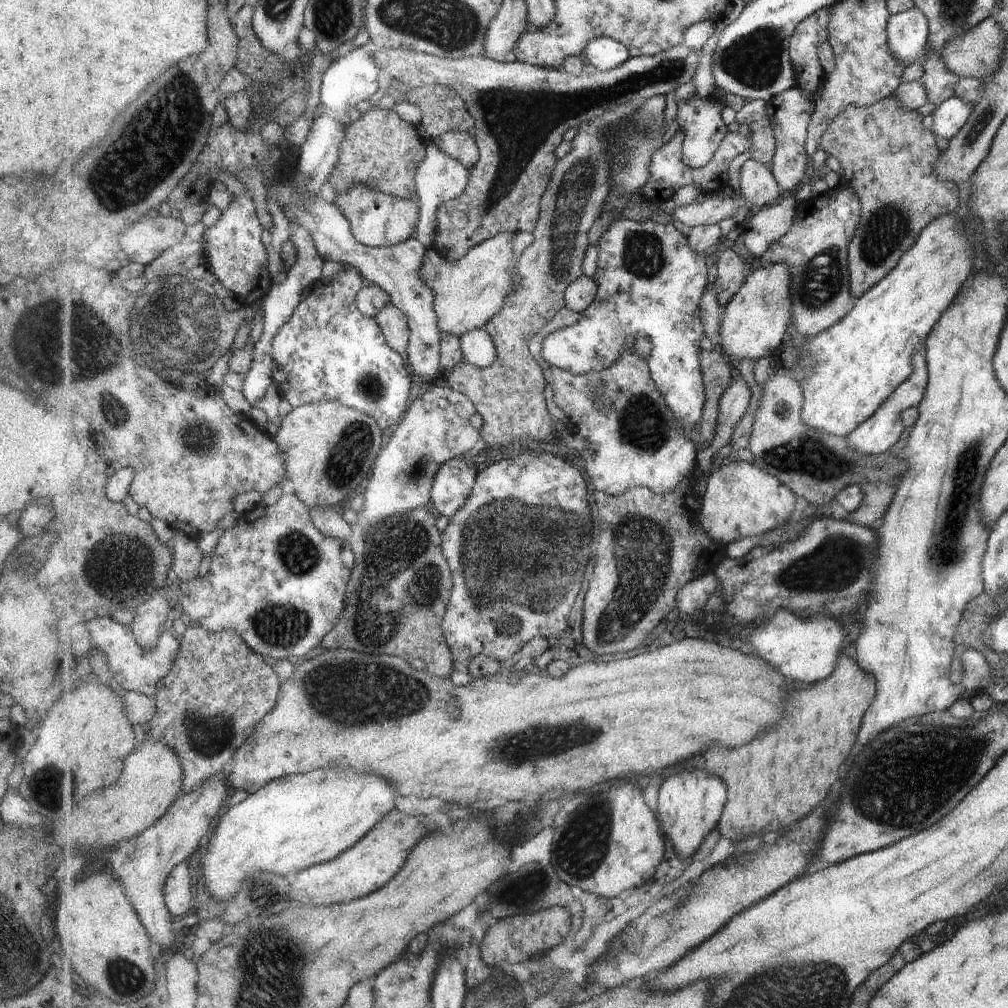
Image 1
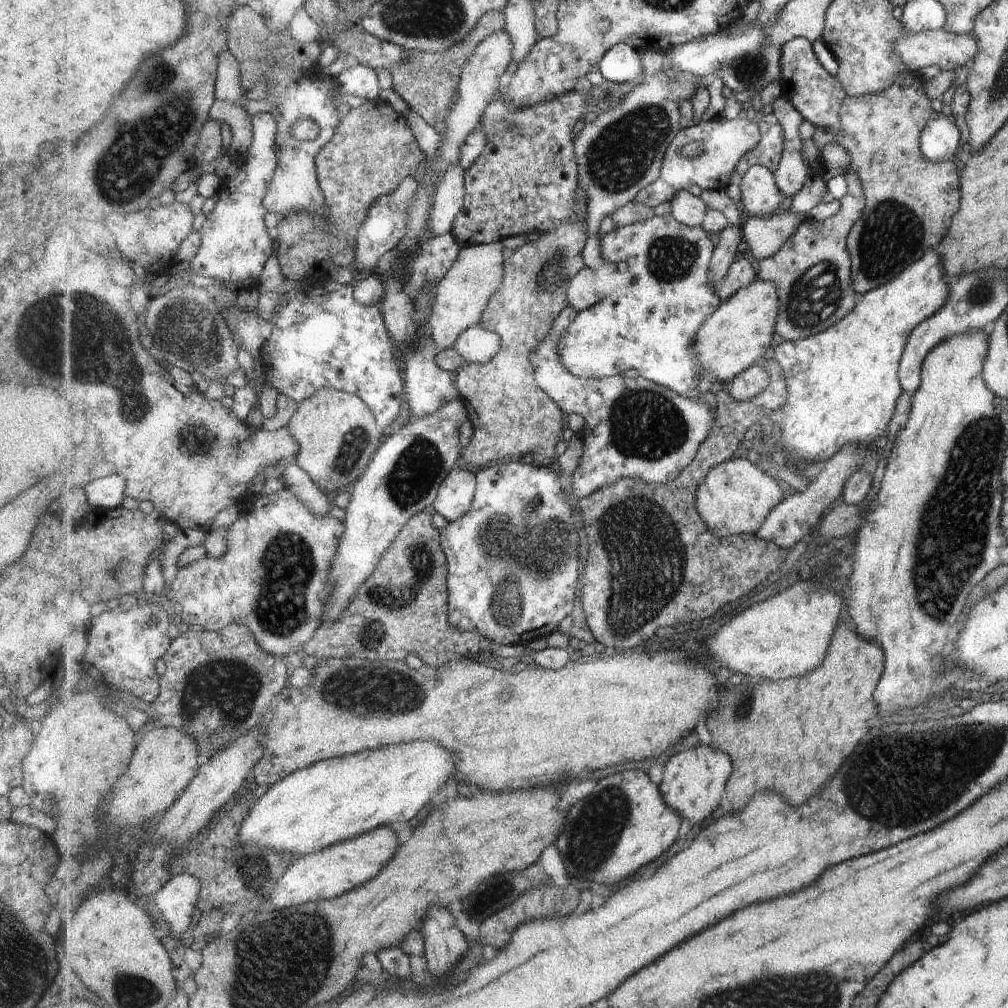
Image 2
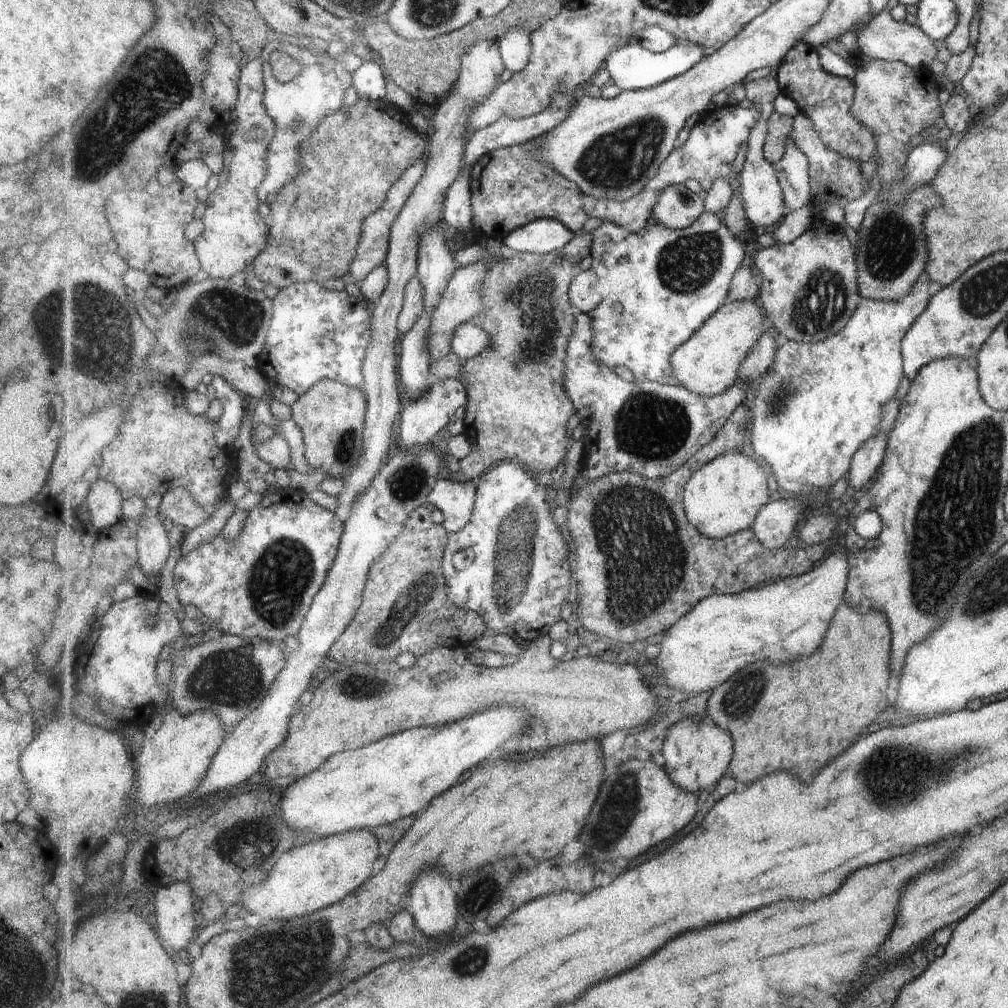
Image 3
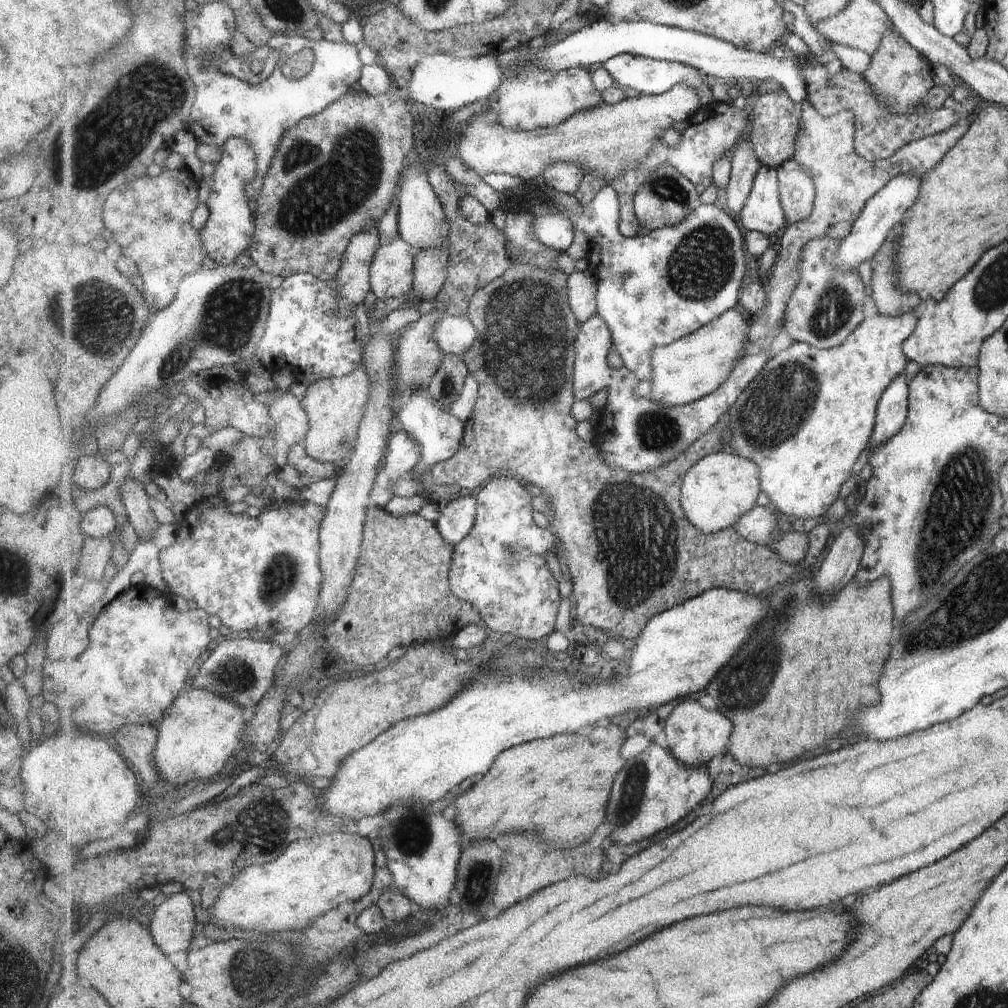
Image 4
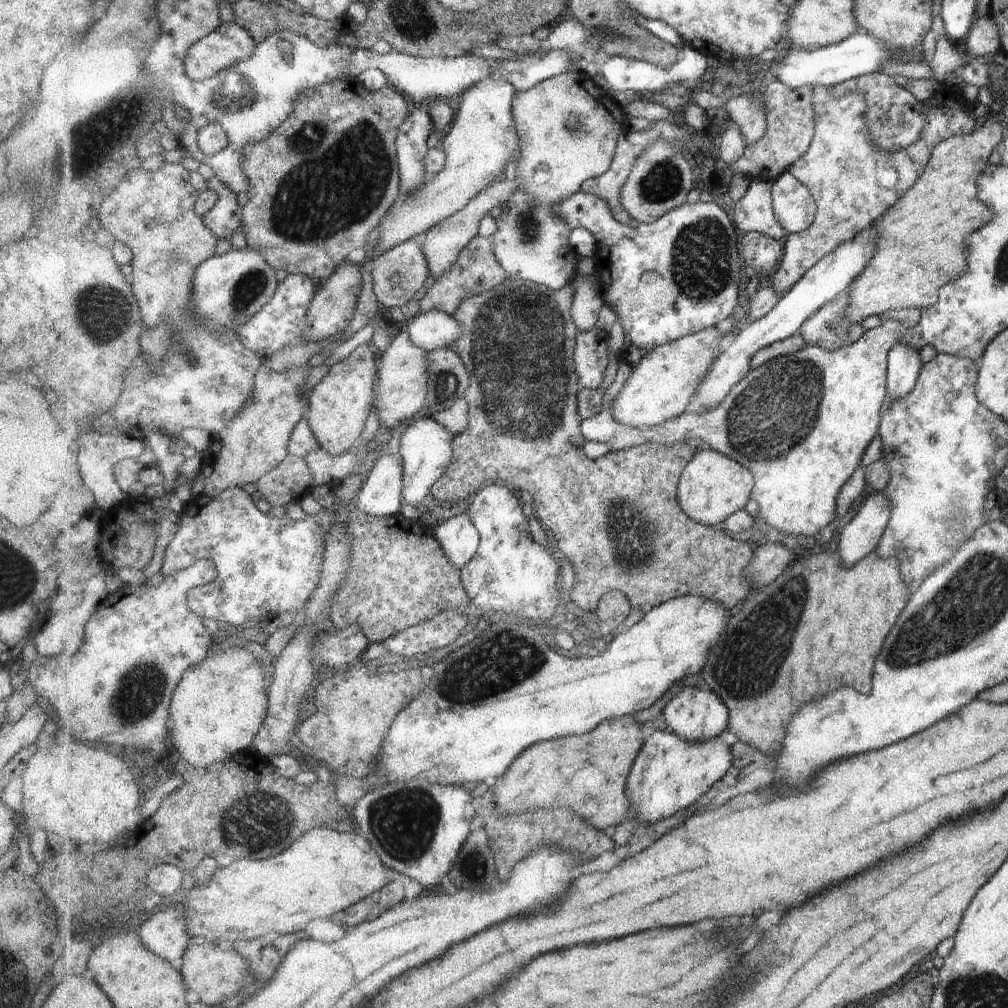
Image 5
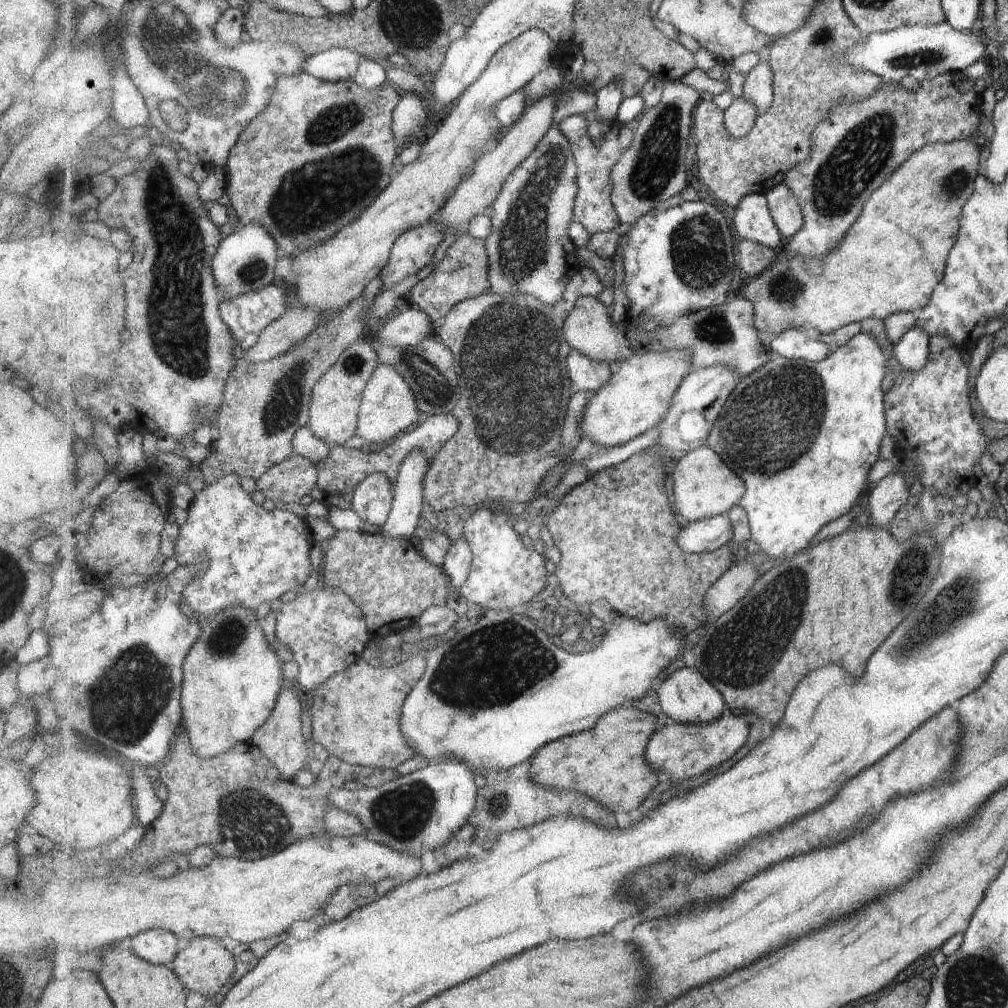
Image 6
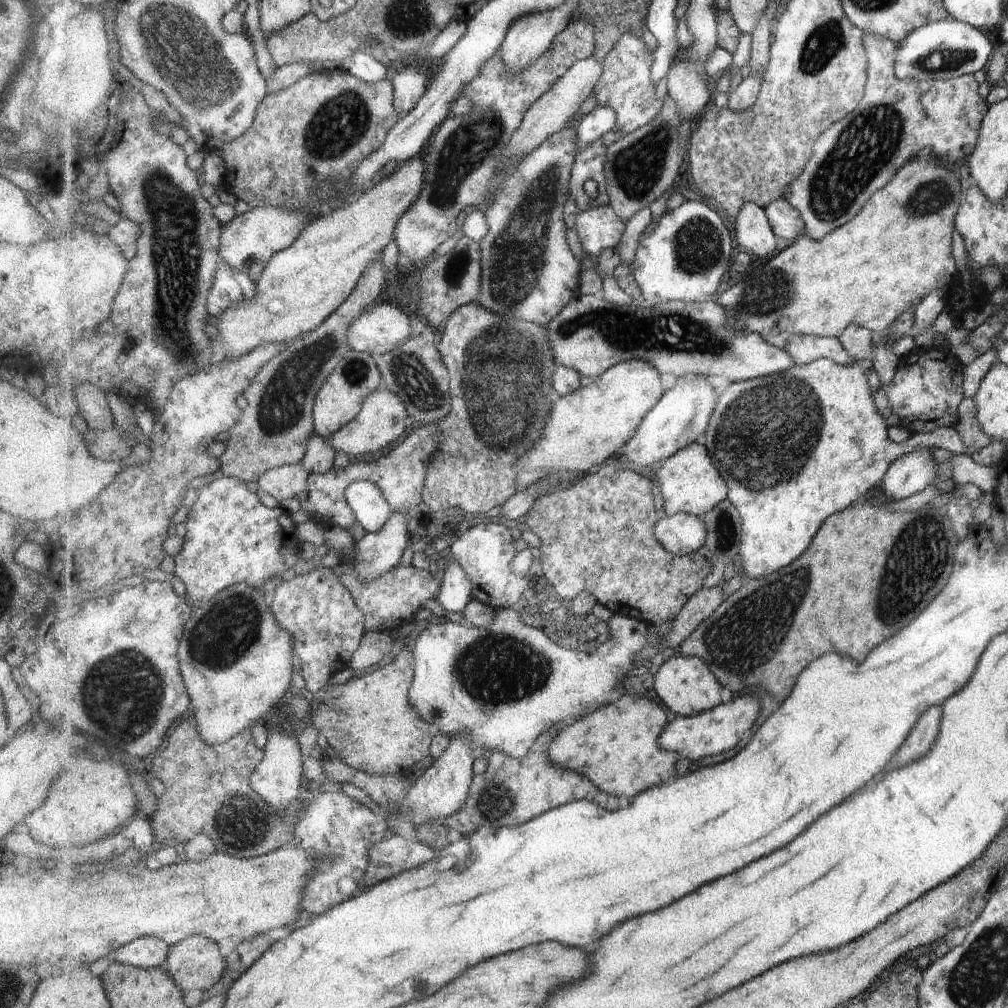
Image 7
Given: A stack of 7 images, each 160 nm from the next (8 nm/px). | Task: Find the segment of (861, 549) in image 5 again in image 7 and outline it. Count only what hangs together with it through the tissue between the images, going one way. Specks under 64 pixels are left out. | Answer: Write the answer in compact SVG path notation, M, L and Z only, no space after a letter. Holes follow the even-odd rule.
M925 448L901 455L900 458L896 458L895 462L888 467L884 478L881 479L877 492L888 503L909 498L909 496L913 496L916 492L921 492L927 486L936 486L941 494L949 493L955 484L952 480L940 481L936 477L936 466L937 464L928 455Z

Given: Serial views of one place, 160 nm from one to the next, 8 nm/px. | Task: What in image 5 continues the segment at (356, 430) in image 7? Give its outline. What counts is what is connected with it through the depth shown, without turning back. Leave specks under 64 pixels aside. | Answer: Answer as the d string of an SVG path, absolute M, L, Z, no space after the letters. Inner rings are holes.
M402 329L399 334L392 340L391 346L382 353L382 358L379 360L379 380L377 389L377 398L374 401L374 406L377 410L377 416L381 425L391 428L391 432L396 429L401 429L409 421L416 420L421 414L426 412L426 398L428 395L428 384L430 380L430 362L429 352L421 348L413 342L411 335Z

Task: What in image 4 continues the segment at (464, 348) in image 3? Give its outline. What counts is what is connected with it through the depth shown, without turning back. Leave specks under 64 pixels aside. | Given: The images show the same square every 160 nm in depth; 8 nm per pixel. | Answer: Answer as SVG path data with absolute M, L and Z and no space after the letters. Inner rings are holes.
M445 314L437 322L435 340L444 353L463 357L477 340L477 328L463 315Z

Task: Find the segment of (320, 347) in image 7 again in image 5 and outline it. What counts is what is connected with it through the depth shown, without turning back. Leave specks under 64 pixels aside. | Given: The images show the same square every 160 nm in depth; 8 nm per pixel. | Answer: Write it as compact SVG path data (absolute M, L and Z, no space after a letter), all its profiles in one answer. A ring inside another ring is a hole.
M303 364L294 370L276 373L261 365L254 378L254 397L225 430L212 435L212 446L204 453L199 476L204 481L205 494L218 497L231 487L256 485L290 455L288 446L293 431L310 410L310 402L306 405L306 402L297 400L297 392L305 384L309 369Z

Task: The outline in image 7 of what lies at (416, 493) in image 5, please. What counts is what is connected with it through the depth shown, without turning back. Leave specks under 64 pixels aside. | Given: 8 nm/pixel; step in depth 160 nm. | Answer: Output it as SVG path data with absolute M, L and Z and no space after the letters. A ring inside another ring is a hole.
M394 511L379 532L369 533L356 543L356 567L364 581L379 578L401 564L405 548L414 539L408 527L408 516Z

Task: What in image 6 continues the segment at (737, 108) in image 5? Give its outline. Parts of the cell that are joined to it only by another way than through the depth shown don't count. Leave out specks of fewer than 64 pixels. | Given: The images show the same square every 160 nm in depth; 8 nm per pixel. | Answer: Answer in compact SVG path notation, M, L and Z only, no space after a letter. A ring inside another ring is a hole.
M766 56L764 59L746 76L741 94L745 100L752 101L756 106L758 117L774 106L773 69Z

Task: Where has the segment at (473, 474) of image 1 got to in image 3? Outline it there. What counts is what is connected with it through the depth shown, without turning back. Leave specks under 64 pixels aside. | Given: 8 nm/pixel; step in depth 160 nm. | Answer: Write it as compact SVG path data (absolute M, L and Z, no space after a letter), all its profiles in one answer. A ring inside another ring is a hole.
M439 478L428 502L444 515L443 527L448 534L457 534L469 524L476 504L476 482Z

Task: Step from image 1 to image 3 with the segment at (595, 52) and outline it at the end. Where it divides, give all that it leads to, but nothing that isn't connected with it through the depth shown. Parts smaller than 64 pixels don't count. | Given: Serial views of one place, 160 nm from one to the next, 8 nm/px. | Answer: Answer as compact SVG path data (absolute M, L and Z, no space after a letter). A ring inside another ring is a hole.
M689 43L687 46L679 44L669 48L663 53L653 53L651 50L643 48L638 44L623 44L615 49L606 60L605 67L610 74L610 82L615 84L621 91L631 91L634 89L649 89L665 84L677 76L685 74L706 58L705 48L699 44Z

